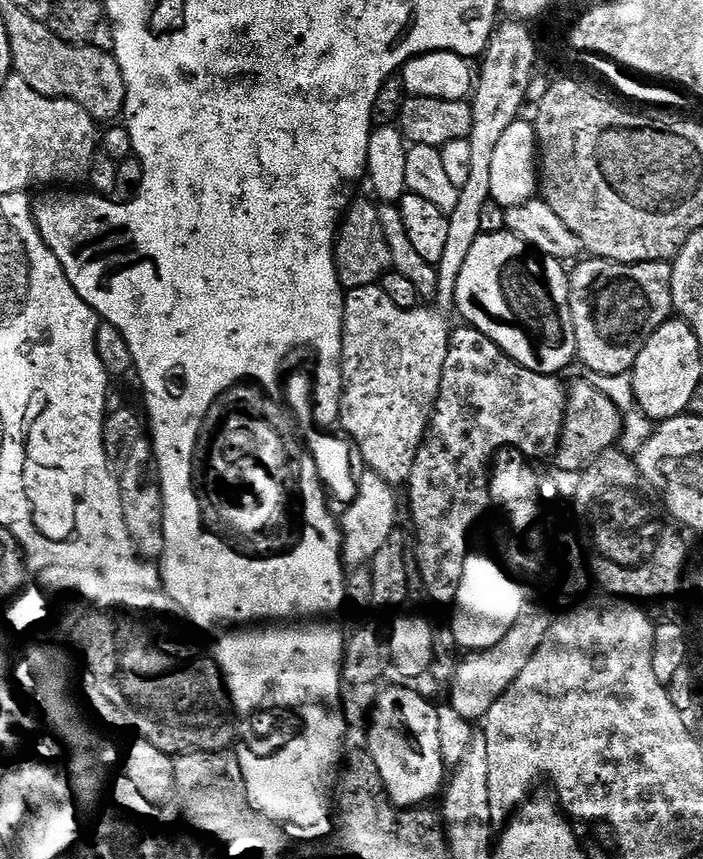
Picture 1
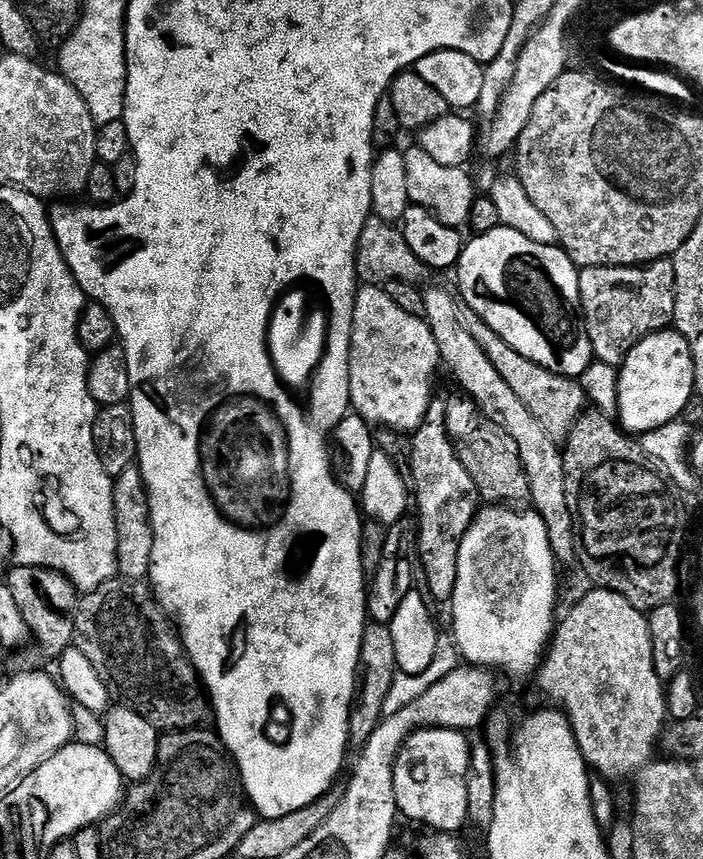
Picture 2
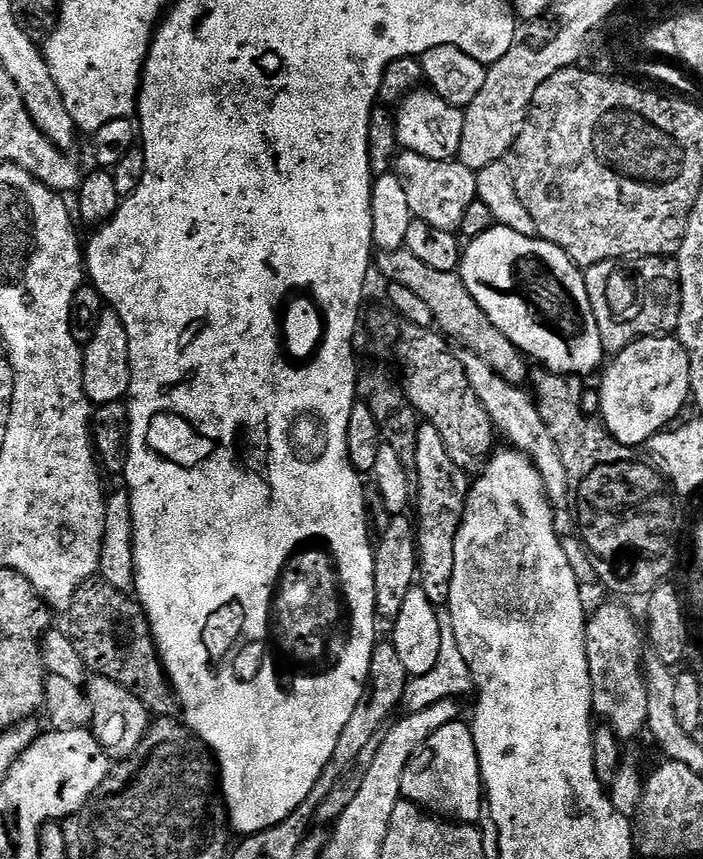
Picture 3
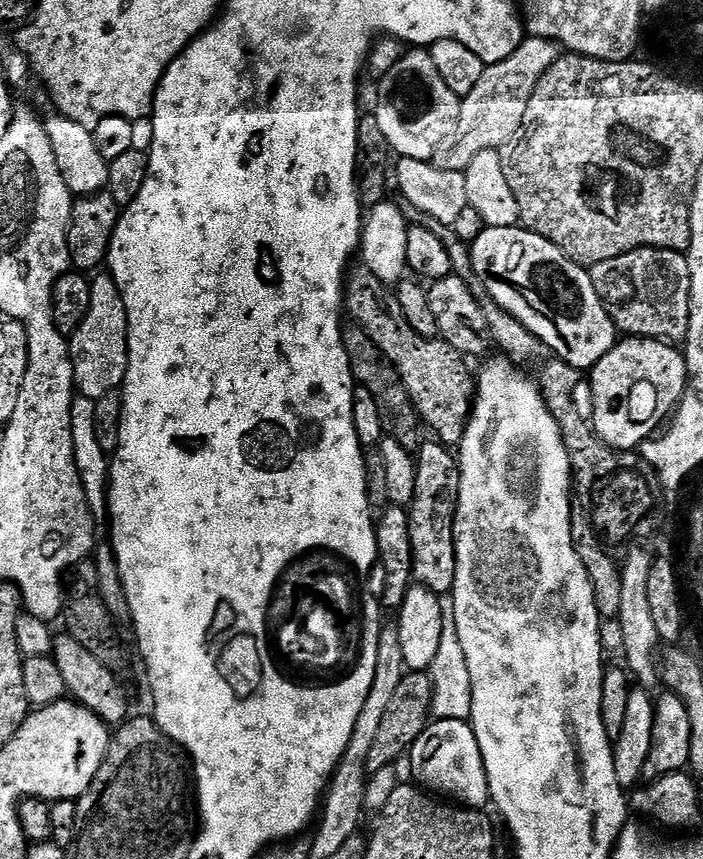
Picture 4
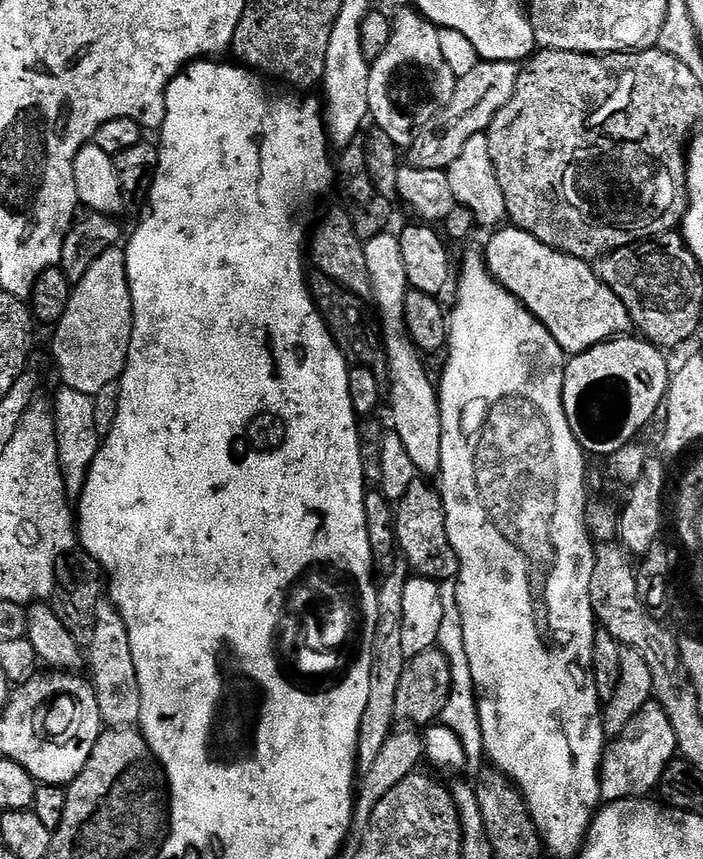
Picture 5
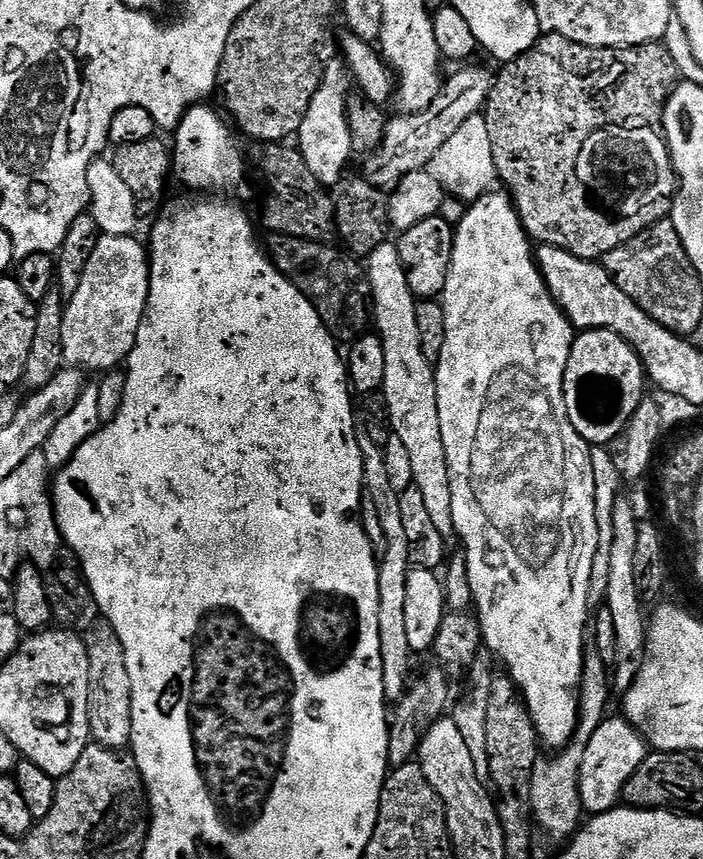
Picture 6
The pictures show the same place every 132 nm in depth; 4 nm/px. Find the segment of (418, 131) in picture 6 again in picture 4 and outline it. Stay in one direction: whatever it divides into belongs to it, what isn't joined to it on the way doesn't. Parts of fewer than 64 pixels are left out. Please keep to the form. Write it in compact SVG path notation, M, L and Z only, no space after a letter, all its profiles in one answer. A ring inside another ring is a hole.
M528 36L520 43L518 50L510 54L510 58L487 65L482 78L478 78L478 86L474 86L474 90L461 99L458 138L447 145L443 154L435 157L435 167L443 172L464 172L470 162L482 154L482 150L500 150L503 144L511 145L525 127L526 106L530 106L530 98L542 74L546 74L546 70L550 70L552 63L561 55L561 49L552 40Z

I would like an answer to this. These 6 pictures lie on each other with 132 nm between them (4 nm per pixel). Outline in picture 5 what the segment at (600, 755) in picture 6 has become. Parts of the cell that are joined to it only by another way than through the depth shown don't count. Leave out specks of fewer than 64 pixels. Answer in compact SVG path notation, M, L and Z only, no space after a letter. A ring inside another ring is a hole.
M655 702L642 706L634 718L604 749L604 761L600 764L600 798L601 801L631 800L644 798L648 791L655 789L671 760L677 759L676 739L666 718L666 710Z

